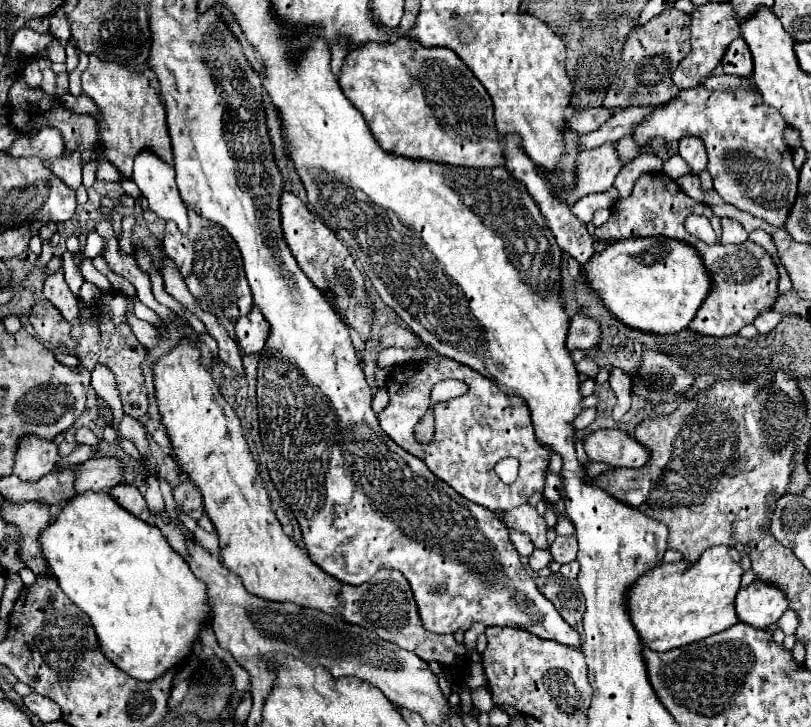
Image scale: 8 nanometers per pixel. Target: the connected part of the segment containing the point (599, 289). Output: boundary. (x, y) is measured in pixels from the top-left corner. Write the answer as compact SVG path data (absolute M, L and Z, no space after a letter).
M632 237L614 241L582 265L592 289L622 323L654 333L678 333L696 317L714 281L700 253L686 241L668 237Z

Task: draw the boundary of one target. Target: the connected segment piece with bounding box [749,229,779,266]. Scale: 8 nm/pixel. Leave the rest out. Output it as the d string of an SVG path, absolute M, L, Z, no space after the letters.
M761 229L755 230L749 234L749 239L764 247L764 249L766 249L766 251L772 255L775 265L778 266L779 259L777 257L776 246L765 231Z

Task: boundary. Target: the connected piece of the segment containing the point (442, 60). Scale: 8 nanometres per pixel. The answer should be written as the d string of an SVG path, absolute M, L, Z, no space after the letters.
M398 39L396 43L362 43L346 55L338 83L350 103L364 115L378 145L392 155L480 169L506 165L504 143L498 139L494 129L490 95L450 49L422 47L414 39Z

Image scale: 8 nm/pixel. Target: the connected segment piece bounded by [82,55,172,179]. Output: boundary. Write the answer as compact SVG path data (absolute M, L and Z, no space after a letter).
M90 55L90 65L82 75L82 91L102 111L102 153L124 179L132 175L134 157L142 151L150 151L164 163L172 165L172 145L166 127L164 105L158 91L150 87L142 73L124 69L116 63L100 61L96 55Z

